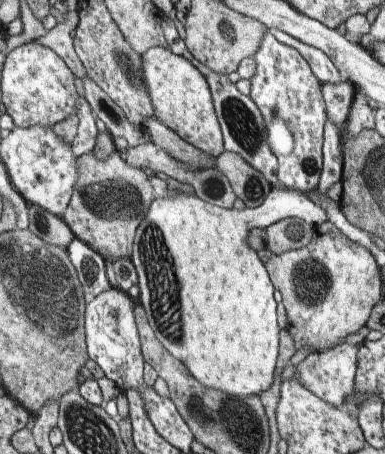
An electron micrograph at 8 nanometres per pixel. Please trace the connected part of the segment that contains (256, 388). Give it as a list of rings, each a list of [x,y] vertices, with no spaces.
[[[272,187],[269,196],[260,207],[257,208],[221,208],[220,206],[211,204],[198,197],[196,194],[184,194],[177,190],[174,195],[155,197],[144,216],[142,223],[135,231],[135,239],[133,241],[133,252],[130,257],[132,263],[136,263],[136,271],[140,277],[140,297],[138,301],[144,305],[144,311],[148,313],[147,318],[152,326],[158,341],[174,356],[179,359],[189,370],[190,373],[206,388],[228,392],[230,395],[249,396],[259,395],[262,391],[267,390],[273,385],[273,381],[277,377],[277,358],[278,355],[278,323],[276,323],[276,301],[274,301],[274,283],[269,275],[268,267],[263,263],[259,253],[256,253],[250,245],[248,245],[248,235],[250,235],[250,221],[246,217],[252,217],[250,221],[256,223],[256,227],[266,228],[274,222],[283,220],[284,218],[300,218],[307,221],[311,226],[319,228],[327,221],[324,208],[312,202],[307,194],[292,188],[277,189]]]

